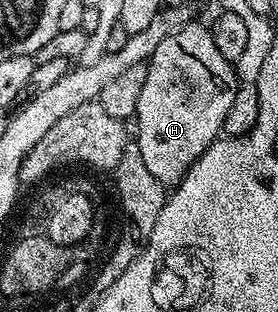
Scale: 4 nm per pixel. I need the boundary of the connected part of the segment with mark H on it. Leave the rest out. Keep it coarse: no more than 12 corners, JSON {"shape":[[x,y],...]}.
{"shape":[[210,30],[157,45],[135,110],[141,161],[177,185],[220,138],[235,69]]}

